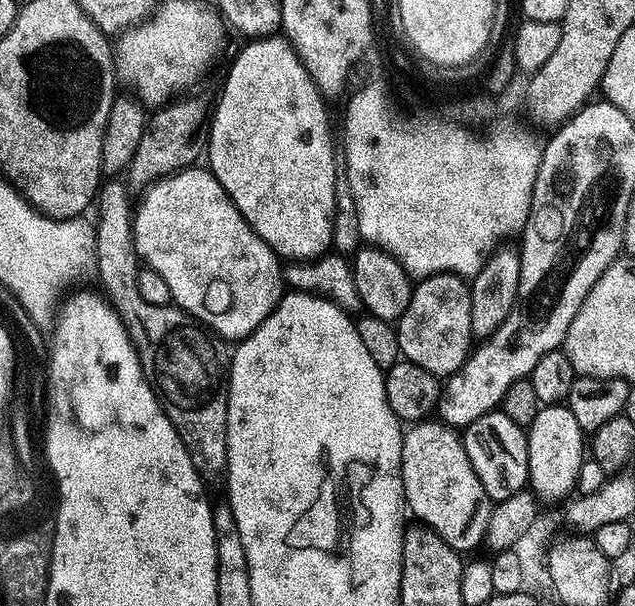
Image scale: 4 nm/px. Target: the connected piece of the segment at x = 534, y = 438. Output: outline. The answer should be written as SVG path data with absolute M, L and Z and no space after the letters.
M566 404L543 406L531 426L526 427L529 448L529 486L536 495L563 498L575 490L577 472L585 460L585 432Z

